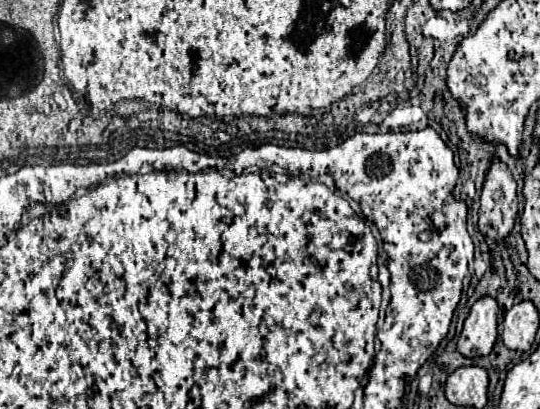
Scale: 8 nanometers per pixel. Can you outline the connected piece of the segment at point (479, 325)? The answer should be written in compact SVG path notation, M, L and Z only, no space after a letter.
M484 295L472 307L458 337L458 351L466 357L488 355L498 337L498 303Z

